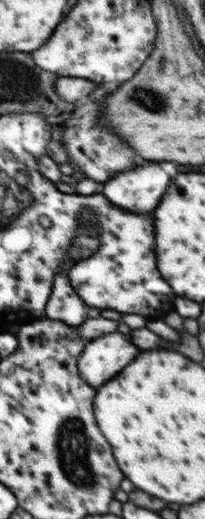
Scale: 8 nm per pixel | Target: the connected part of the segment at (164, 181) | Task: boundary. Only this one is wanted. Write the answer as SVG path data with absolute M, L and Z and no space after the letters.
M147 163L129 171L116 172L101 187L109 203L123 207L123 211L143 213L157 207L169 183L171 177L159 163Z

